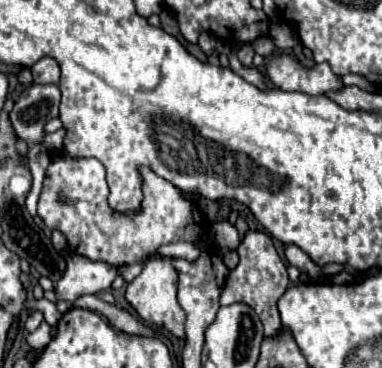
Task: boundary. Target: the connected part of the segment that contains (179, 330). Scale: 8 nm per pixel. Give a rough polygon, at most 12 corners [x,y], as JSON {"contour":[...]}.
{"contour":[[150,260],[124,296],[144,322],[184,338],[178,276]]}

